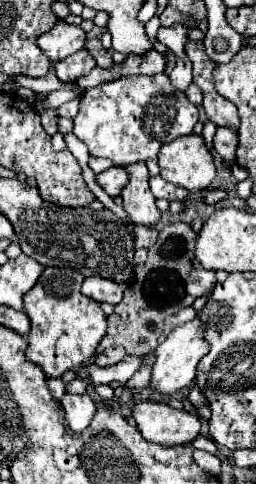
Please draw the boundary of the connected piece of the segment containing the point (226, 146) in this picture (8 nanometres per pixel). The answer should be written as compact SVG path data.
M218 129L214 135L214 151L222 157L226 163L236 163L236 133L232 129Z

